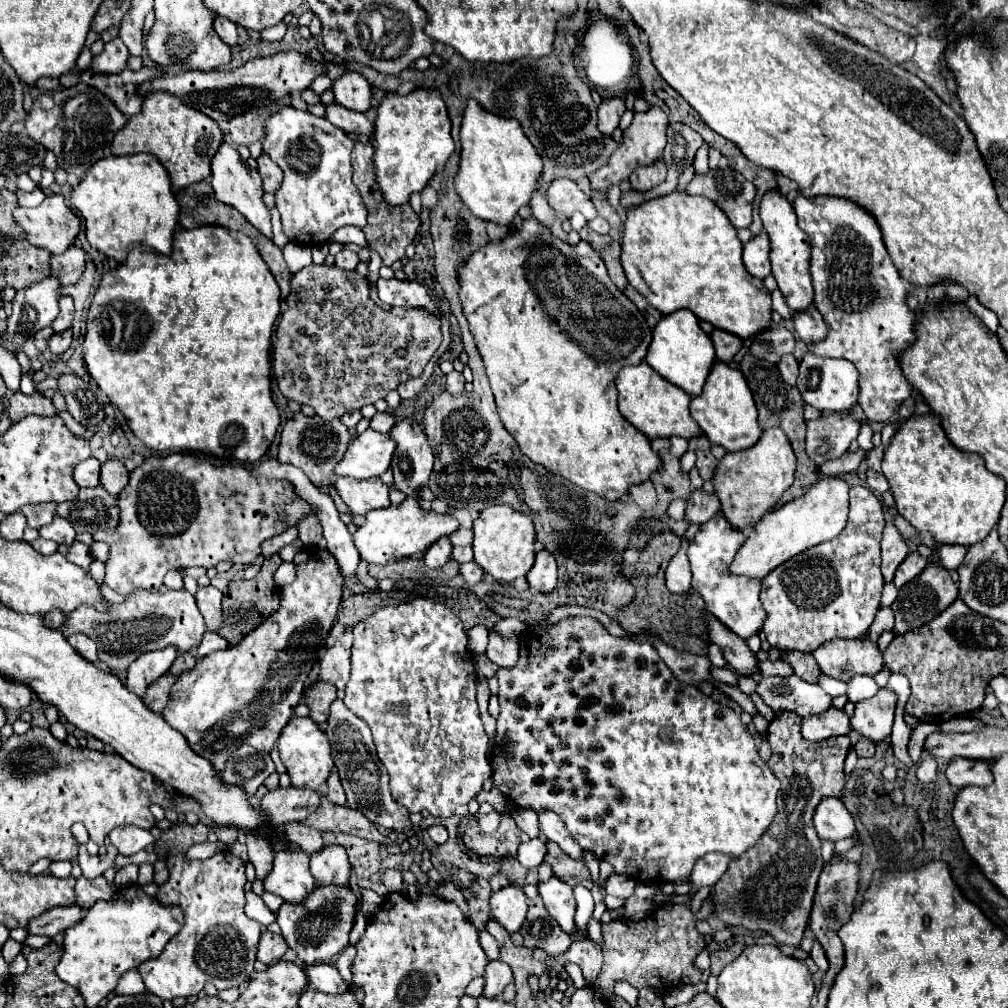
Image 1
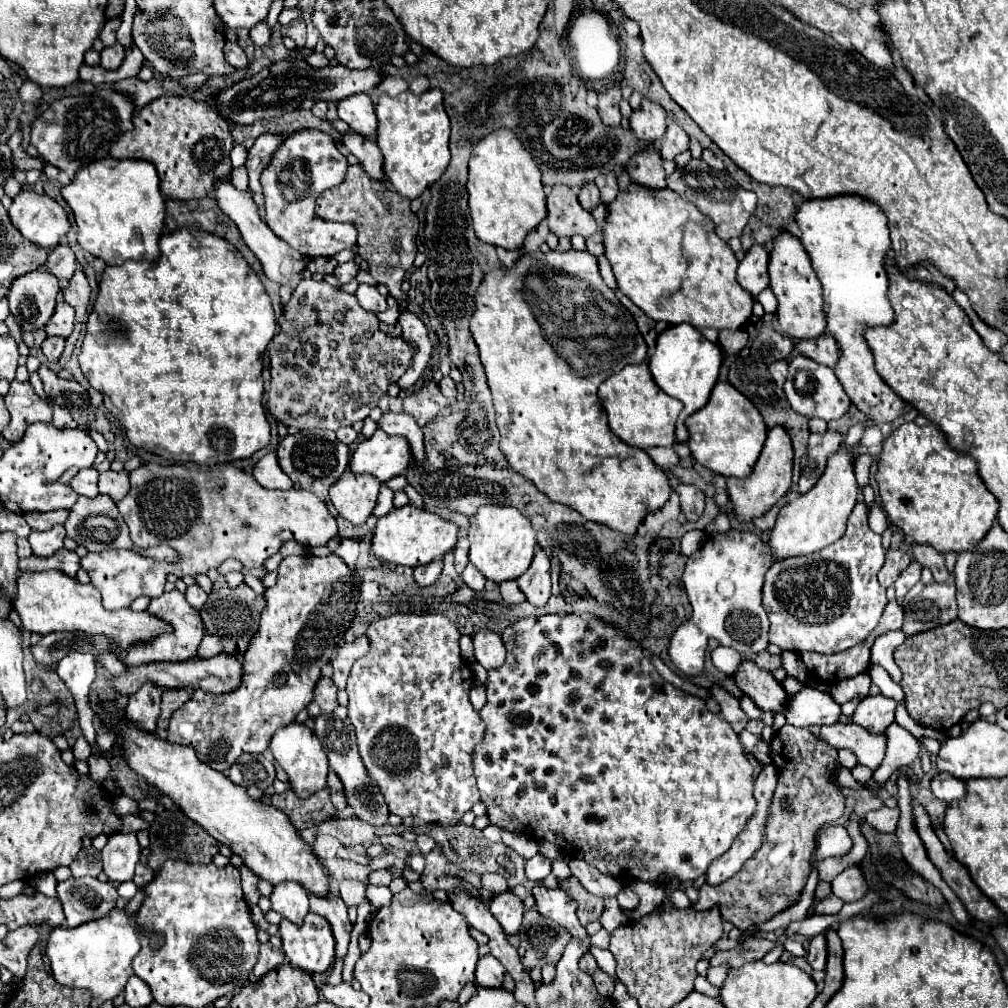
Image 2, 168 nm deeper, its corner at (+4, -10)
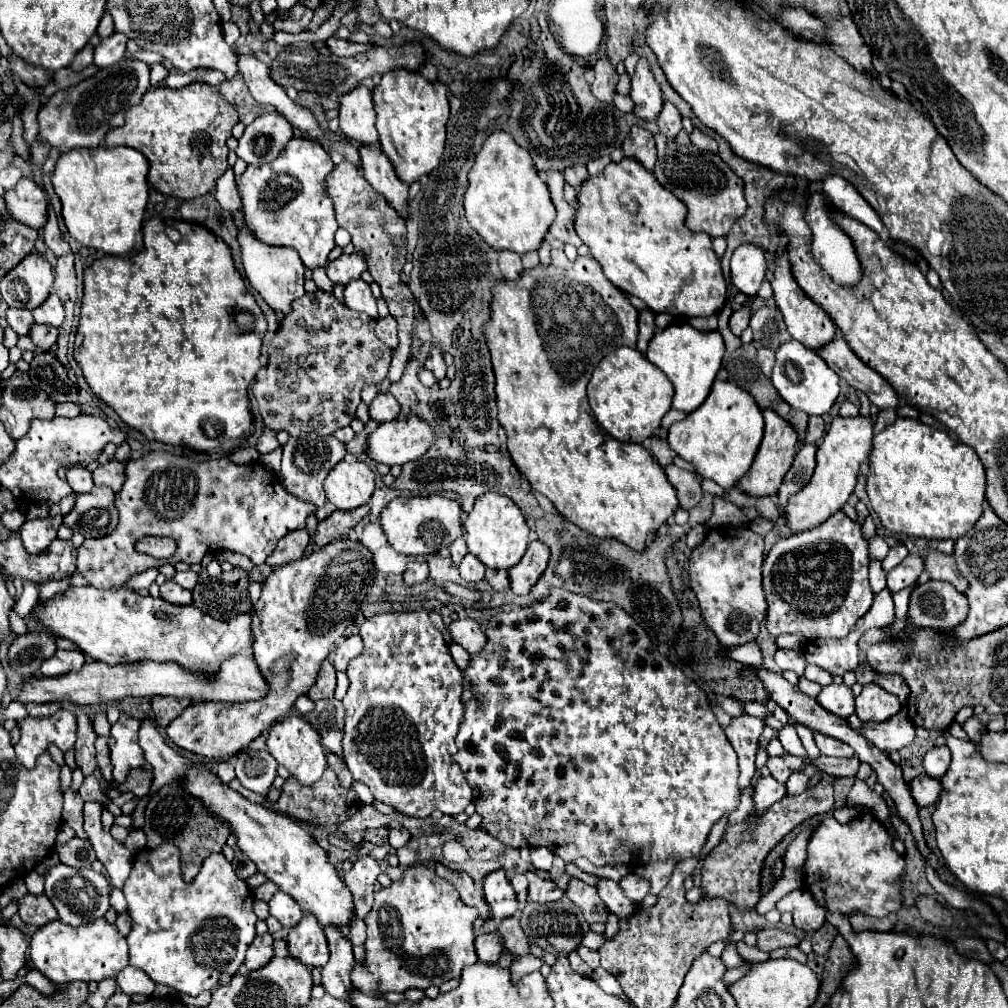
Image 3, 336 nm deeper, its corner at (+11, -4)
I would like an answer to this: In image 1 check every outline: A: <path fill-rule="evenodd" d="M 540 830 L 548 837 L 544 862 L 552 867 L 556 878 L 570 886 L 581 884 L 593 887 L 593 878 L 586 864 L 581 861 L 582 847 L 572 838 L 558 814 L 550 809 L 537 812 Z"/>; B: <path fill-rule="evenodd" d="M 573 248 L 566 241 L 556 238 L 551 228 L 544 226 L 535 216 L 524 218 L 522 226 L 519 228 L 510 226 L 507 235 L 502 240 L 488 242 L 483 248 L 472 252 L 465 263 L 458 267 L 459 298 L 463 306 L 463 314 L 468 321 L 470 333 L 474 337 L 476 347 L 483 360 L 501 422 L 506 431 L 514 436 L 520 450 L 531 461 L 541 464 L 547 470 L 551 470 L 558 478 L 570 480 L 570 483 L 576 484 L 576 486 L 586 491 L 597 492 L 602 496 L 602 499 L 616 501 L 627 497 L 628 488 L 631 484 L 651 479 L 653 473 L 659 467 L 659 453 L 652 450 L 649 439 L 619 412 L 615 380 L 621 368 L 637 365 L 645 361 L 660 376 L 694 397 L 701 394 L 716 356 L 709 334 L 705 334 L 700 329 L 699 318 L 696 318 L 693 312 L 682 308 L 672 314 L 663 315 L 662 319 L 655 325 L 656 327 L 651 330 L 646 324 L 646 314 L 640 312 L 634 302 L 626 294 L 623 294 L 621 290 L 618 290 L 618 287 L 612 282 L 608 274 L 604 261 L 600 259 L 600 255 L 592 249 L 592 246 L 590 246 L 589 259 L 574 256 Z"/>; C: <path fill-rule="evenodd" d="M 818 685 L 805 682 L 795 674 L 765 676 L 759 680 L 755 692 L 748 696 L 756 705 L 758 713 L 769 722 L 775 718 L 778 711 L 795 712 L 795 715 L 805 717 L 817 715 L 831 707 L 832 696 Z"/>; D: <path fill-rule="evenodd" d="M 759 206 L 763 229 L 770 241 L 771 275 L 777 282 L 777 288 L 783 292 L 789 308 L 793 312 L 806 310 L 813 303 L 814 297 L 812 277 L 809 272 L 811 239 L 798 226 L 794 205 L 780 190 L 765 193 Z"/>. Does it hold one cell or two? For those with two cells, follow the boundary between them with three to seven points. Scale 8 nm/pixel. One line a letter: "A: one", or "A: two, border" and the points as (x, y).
A: two, border (549, 841), (555, 841), (568, 854), (580, 860)
B: two, border (651, 330), (651, 340), (643, 357), (644, 360)
C: two, border (755, 693), (765, 703), (776, 713)
D: one

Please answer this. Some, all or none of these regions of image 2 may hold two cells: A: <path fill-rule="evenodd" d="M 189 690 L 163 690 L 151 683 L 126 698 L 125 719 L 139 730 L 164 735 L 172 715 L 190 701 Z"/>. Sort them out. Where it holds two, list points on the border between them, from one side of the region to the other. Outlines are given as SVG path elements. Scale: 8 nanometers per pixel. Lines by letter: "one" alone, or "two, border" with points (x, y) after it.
A: two, border (162, 691), (160, 694), (160, 713), (156, 722), (159, 731)

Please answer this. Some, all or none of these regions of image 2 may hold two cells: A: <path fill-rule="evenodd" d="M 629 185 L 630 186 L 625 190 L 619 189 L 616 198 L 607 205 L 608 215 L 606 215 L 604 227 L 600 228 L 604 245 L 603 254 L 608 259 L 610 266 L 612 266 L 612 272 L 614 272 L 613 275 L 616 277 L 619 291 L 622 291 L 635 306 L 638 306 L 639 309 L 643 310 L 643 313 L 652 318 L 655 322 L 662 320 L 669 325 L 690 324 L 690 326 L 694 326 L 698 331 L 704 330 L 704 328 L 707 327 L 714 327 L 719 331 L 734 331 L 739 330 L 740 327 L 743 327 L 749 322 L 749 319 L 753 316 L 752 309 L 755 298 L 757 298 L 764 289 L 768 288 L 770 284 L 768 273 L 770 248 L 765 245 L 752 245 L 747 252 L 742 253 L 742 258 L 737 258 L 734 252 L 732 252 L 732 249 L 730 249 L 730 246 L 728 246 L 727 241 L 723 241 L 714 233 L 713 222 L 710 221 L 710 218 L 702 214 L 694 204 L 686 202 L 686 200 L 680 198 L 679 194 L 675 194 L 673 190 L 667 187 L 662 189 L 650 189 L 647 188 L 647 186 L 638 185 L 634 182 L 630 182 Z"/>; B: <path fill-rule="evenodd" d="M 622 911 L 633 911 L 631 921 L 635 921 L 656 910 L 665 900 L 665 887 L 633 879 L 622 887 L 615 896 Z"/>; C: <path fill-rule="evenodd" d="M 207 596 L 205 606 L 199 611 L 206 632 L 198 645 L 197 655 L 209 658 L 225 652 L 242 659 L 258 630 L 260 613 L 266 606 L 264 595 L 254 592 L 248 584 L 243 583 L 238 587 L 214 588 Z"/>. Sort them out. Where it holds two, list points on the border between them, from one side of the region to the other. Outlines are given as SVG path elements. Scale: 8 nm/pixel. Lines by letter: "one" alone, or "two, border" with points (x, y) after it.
A: two, border (740, 258), (736, 268), (736, 280), (754, 299)
B: two, border (627, 884), (638, 897), (638, 903), (633, 911)
C: two, border (206, 632), (217, 635), (221, 640), (224, 651)

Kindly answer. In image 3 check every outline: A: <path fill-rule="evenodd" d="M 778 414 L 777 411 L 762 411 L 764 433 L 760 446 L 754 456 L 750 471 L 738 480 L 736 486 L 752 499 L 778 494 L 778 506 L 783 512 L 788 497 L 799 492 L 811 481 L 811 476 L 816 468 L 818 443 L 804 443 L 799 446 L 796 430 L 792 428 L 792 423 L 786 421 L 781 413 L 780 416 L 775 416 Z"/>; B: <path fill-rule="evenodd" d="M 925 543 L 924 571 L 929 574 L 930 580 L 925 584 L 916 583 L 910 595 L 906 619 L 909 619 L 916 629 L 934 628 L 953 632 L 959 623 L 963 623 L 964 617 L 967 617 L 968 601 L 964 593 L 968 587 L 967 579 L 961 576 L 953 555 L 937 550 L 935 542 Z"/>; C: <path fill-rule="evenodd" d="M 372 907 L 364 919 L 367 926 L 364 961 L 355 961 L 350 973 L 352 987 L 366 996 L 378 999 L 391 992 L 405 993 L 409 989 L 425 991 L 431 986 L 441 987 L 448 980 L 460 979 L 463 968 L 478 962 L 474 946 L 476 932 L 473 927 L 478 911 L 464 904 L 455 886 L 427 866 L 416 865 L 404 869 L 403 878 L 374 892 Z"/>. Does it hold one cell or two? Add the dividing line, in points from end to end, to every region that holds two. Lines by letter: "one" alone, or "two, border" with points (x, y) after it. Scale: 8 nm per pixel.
A: two, border (799, 446), (793, 456), (791, 465), (780, 481), (777, 493)
B: two, border (930, 580), (946, 581), (963, 593)
C: one

